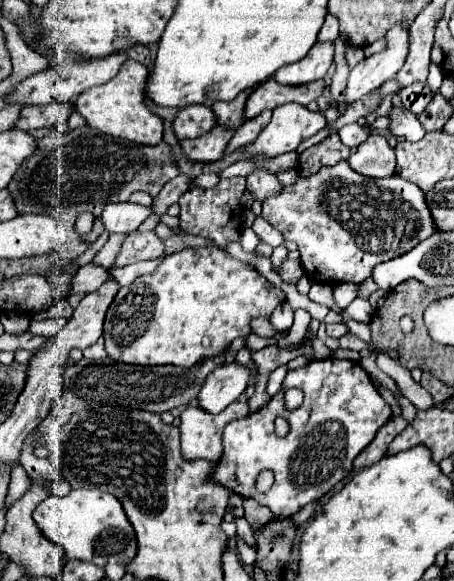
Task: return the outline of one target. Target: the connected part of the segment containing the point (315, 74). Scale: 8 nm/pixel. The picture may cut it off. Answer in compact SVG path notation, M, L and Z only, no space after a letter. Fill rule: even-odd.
M316 41L304 59L290 63L288 67L282 67L280 71L276 71L274 79L284 85L310 83L322 79L332 63L334 63L334 43Z

